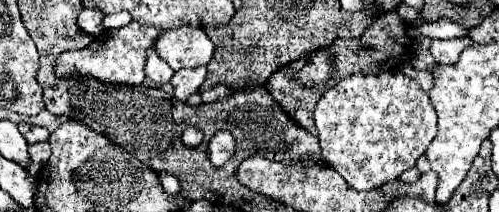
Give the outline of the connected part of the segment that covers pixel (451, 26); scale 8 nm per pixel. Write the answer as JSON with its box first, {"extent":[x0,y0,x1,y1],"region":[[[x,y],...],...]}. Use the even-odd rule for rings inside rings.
{"extent":[409,18,467,40],"region":[[[441,18],[433,24],[419,24],[419,26],[411,26],[409,28],[411,32],[415,34],[423,34],[423,36],[429,36],[429,38],[441,38],[441,40],[447,40],[447,38],[461,38],[461,36],[467,36],[467,30],[455,22],[451,22],[449,18]]]}

